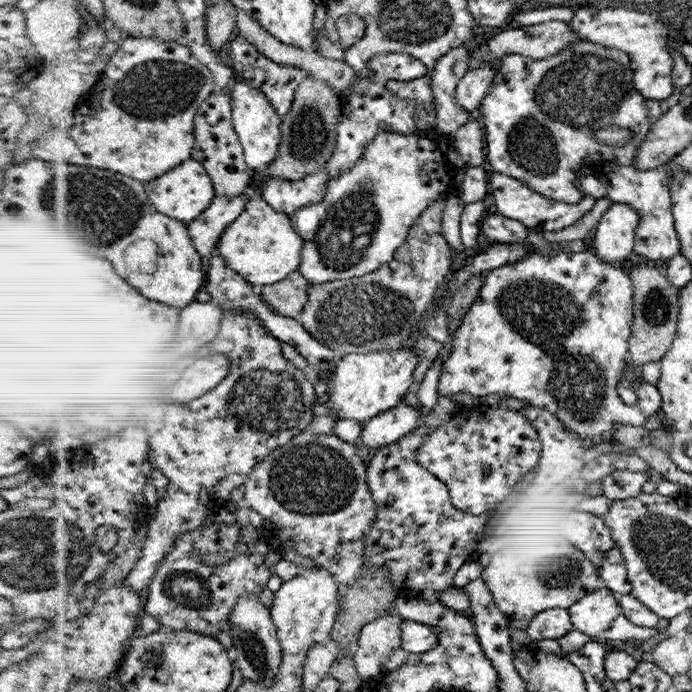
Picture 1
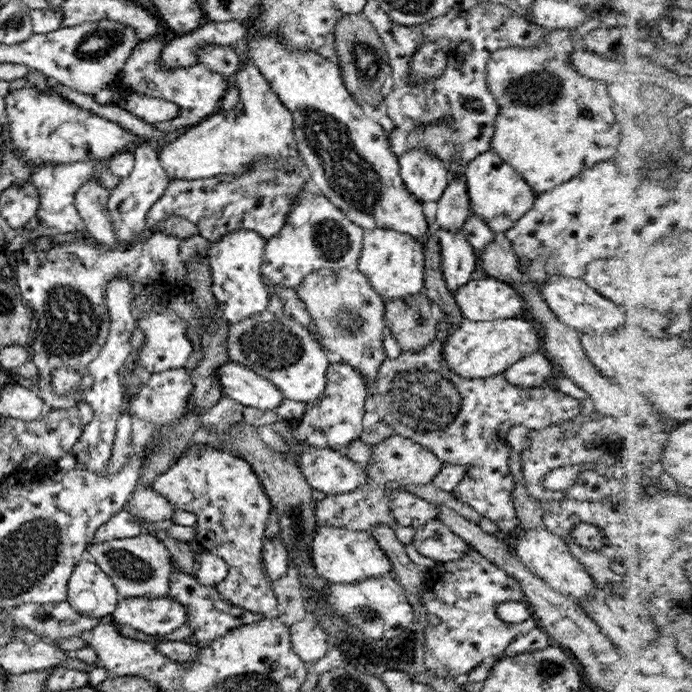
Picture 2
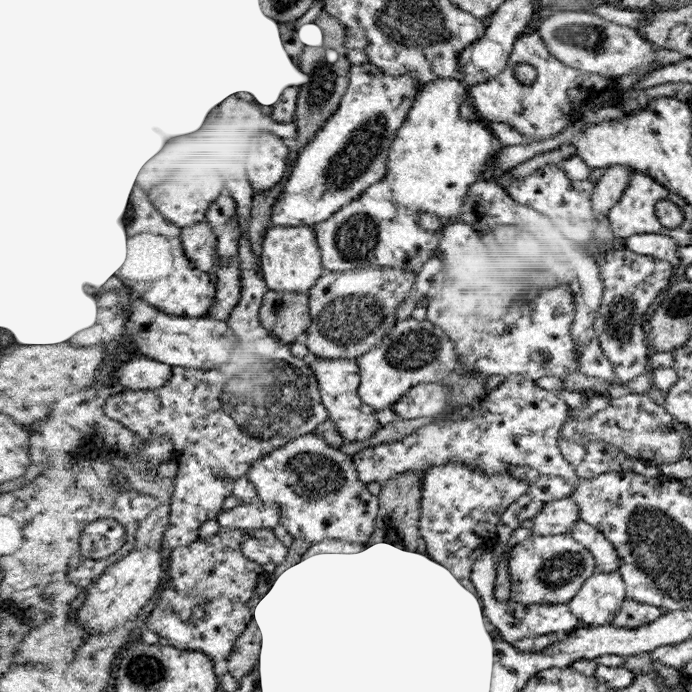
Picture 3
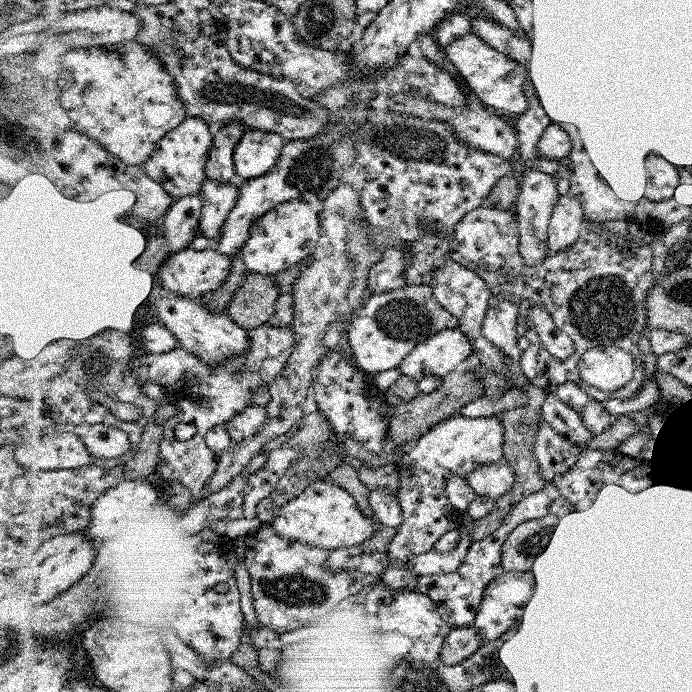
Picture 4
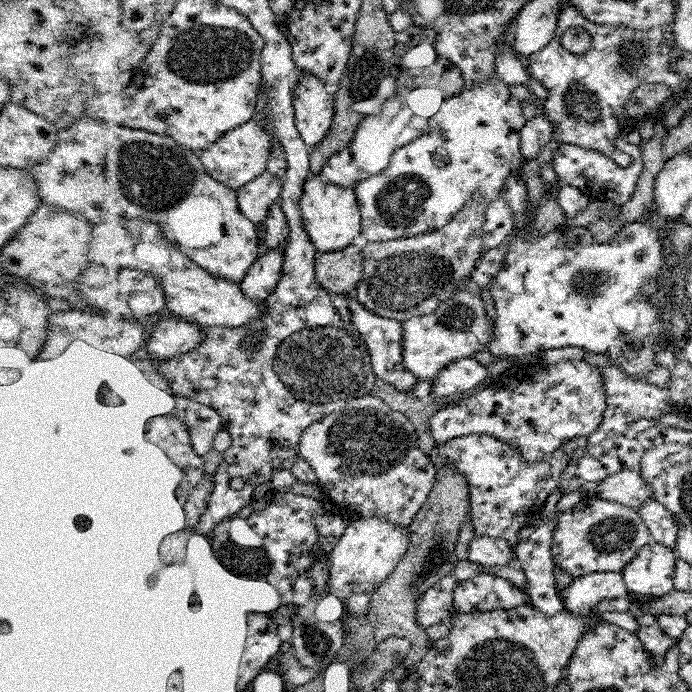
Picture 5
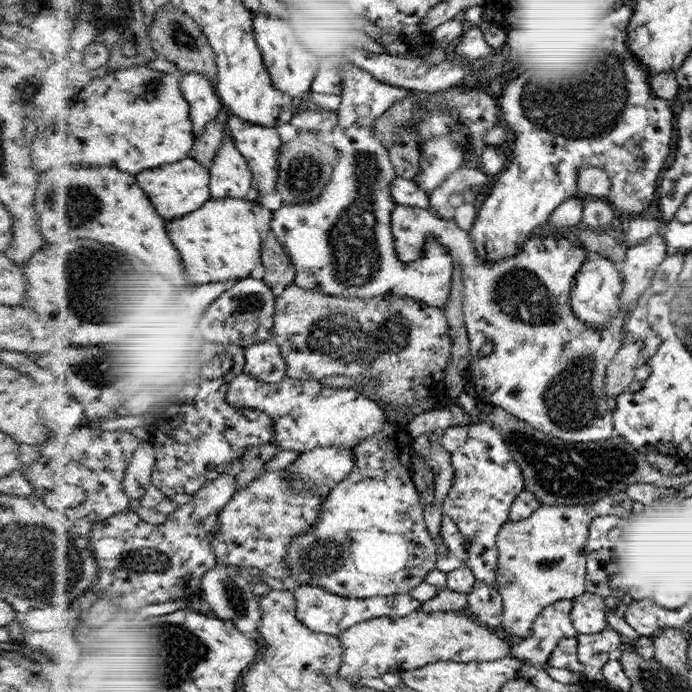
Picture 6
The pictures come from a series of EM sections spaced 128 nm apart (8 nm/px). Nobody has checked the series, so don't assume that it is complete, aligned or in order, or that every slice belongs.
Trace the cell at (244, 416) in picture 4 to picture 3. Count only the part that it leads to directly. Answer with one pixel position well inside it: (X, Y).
(321, 495)

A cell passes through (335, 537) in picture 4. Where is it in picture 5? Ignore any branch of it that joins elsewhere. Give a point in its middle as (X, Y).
(370, 552)

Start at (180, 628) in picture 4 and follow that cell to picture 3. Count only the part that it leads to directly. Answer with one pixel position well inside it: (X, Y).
(213, 590)

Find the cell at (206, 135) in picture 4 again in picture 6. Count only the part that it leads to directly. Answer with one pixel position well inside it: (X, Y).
(179, 190)

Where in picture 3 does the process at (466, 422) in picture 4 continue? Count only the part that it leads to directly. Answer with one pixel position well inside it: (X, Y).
(462, 507)

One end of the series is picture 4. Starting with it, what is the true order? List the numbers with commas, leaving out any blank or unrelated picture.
4, 2, 3, 5, 1, 6

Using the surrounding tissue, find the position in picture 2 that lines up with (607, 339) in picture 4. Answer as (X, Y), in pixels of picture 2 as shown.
(63, 354)

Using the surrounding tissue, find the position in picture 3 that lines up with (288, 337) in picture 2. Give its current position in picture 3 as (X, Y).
(403, 337)

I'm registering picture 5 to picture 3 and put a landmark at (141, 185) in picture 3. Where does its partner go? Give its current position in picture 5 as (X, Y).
(193, 150)

